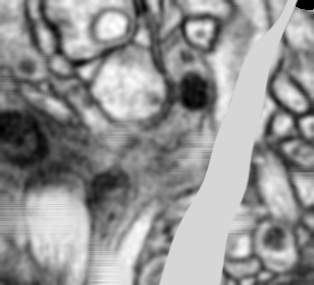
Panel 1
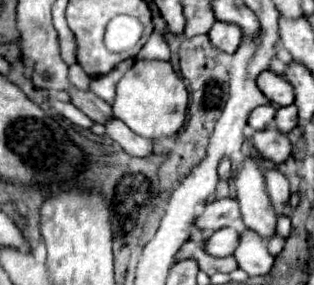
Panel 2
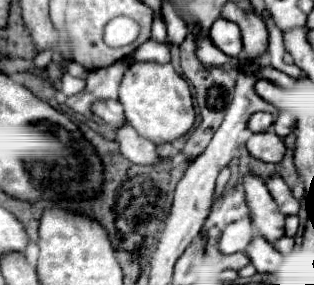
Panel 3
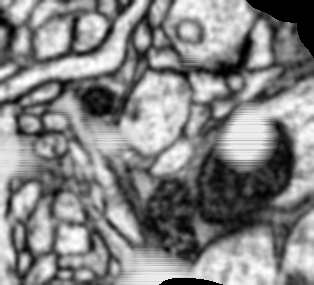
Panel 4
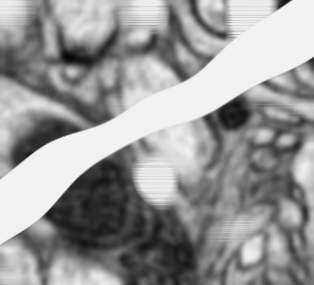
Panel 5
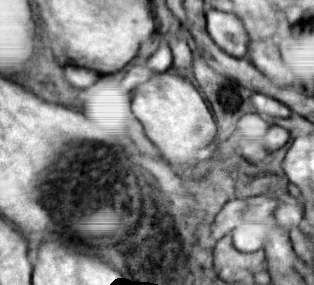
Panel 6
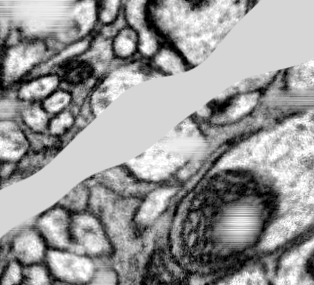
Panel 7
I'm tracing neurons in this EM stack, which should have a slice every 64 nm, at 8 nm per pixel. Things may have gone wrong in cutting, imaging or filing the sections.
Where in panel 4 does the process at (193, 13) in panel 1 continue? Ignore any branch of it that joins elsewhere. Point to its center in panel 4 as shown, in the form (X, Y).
(51, 41)

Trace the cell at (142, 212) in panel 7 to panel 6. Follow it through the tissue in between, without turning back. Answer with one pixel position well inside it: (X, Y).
(170, 182)

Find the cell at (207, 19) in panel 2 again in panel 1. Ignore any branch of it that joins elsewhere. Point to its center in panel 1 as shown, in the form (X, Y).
(171, 15)

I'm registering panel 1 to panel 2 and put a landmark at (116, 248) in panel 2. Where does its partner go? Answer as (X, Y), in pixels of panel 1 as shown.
(95, 238)

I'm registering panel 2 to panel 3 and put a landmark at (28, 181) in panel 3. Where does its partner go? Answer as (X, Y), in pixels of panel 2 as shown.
(24, 181)

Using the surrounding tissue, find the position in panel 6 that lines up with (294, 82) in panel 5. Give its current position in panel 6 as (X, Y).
(281, 65)

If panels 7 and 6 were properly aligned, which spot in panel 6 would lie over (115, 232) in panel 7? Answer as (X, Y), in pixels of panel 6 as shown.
(215, 213)

